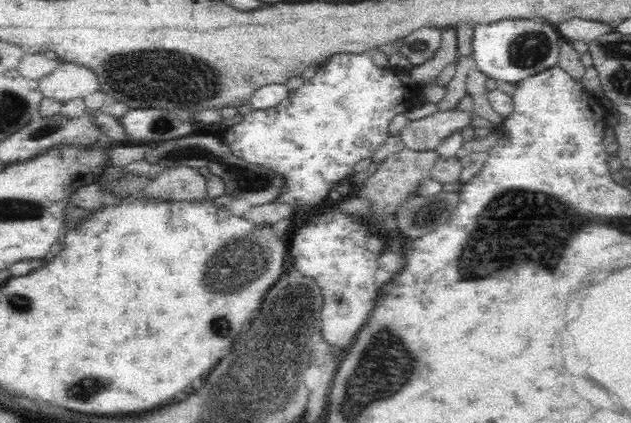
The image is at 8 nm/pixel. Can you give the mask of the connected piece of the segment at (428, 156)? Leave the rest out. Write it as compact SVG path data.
M405 147L399 152L390 154L382 160L376 171L367 177L358 192L354 192L360 197L367 197L372 203L371 219L383 213L394 213L397 204L405 199L409 192L416 190L424 179L429 177L432 166L439 160L437 151L435 150L413 150Z

